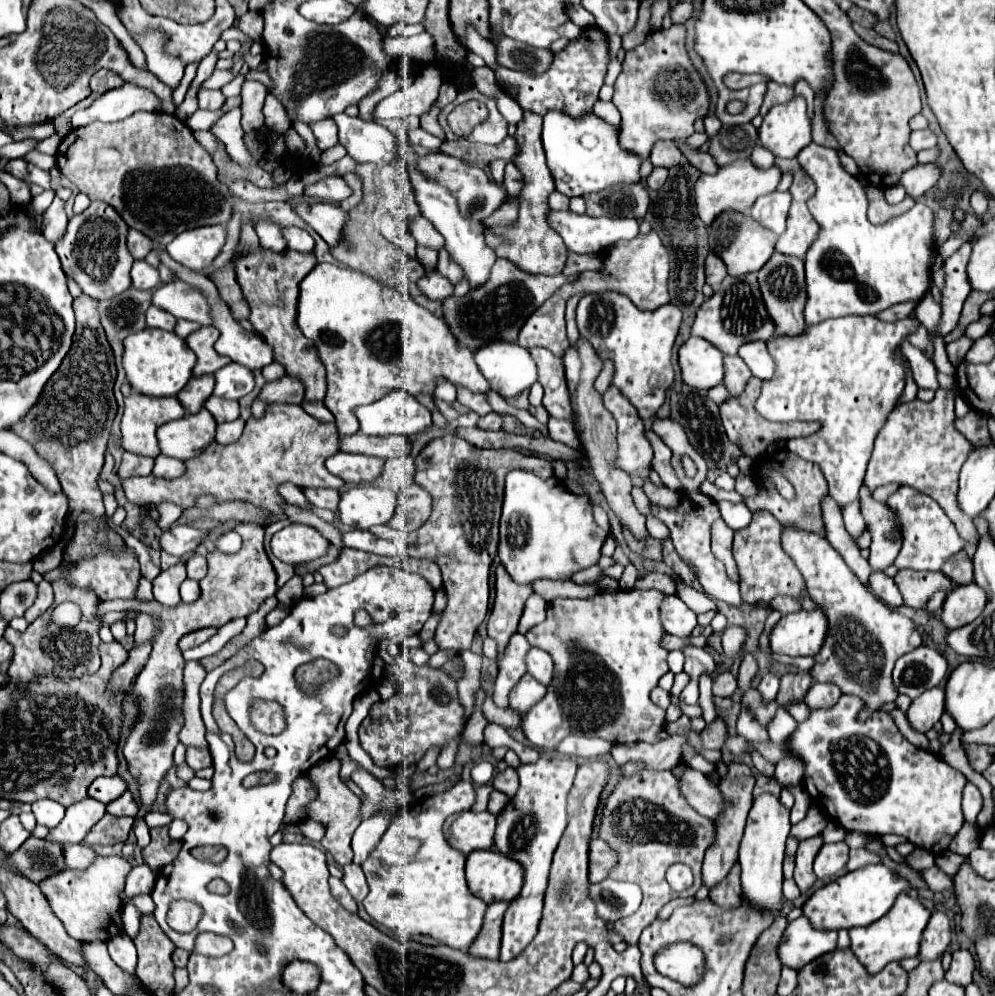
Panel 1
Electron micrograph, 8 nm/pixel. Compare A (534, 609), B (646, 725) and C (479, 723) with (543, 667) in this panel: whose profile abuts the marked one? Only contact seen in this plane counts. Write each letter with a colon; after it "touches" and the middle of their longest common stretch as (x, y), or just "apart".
A: apart
B: touches (550, 657)
C: apart

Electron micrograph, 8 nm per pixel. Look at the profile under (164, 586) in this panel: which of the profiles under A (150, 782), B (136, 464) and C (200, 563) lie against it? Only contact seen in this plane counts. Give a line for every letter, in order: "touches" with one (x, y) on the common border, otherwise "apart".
A: touches (164, 606)
B: apart
C: touches (185, 569)

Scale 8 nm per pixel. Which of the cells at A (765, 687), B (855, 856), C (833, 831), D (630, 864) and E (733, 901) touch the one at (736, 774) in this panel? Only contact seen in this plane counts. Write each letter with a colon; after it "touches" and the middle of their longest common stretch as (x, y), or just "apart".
A: apart
B: apart
C: apart
D: touches (705, 851)
E: touches (724, 878)

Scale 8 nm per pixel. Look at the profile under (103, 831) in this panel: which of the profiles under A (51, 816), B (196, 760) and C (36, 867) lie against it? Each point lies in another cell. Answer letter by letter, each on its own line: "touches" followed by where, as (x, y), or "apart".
A: apart
B: apart
C: apart

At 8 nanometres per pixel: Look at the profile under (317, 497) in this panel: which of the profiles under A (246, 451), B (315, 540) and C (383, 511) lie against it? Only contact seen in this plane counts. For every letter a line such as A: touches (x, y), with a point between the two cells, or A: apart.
A: touches (323, 487)
B: apart
C: touches (338, 502)

